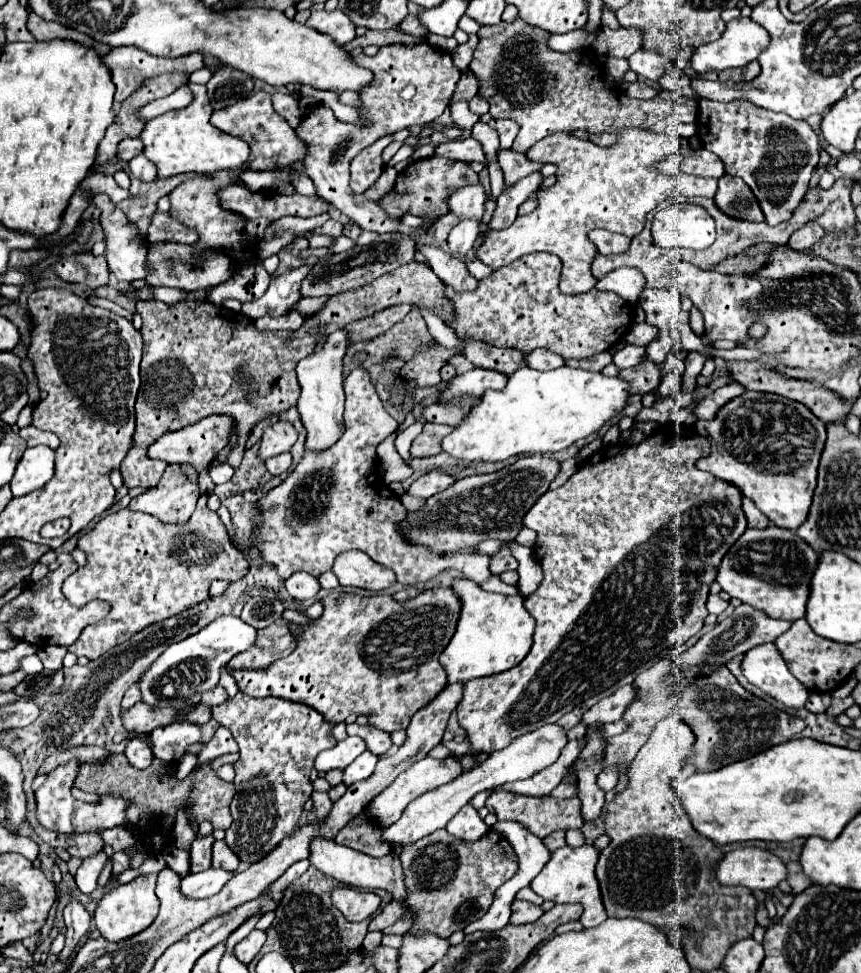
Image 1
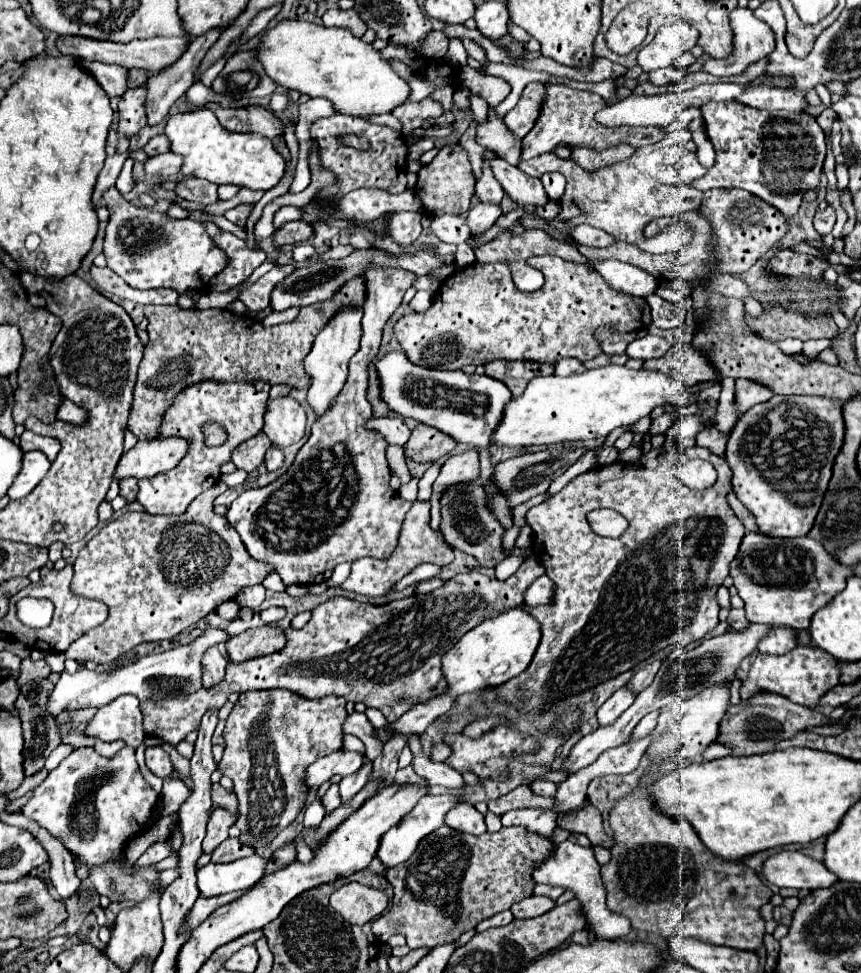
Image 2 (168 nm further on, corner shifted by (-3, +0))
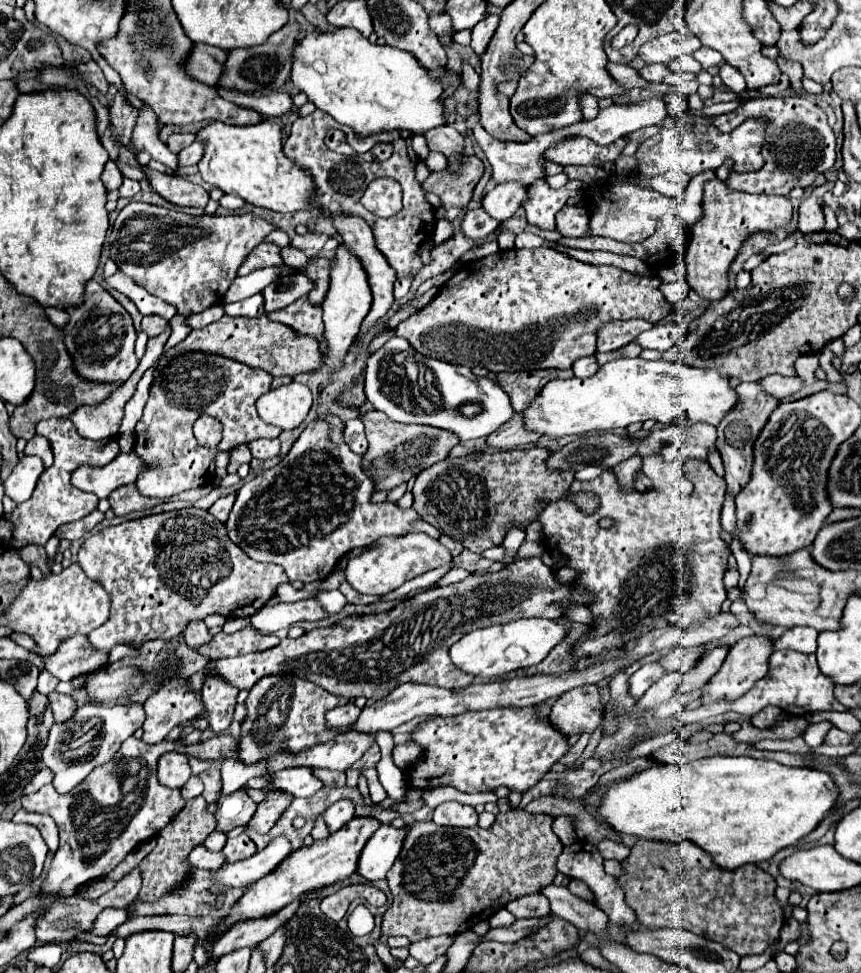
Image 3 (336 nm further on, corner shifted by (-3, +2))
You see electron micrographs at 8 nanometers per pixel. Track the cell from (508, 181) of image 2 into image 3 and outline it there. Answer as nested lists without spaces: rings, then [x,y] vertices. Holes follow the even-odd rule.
[[[543,178],[535,180],[529,186],[529,200],[523,204],[527,210],[527,222],[545,230],[555,230],[555,214],[567,204],[571,196],[579,196],[585,192],[585,184],[577,180],[569,180],[563,188],[553,190]]]

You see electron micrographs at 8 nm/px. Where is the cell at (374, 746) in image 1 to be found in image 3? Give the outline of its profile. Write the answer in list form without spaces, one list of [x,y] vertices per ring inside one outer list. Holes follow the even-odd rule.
[[[347,702],[345,706],[337,706],[337,708],[329,710],[325,714],[325,718],[327,718],[327,724],[333,726],[333,728],[347,728],[357,720],[359,712],[361,710],[353,702]]]

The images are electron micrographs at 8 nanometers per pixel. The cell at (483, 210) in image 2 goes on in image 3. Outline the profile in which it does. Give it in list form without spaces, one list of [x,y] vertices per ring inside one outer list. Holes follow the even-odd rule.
[[[503,182],[503,184],[497,184],[491,192],[485,194],[483,208],[497,222],[505,222],[521,208],[521,202],[525,202],[527,196],[529,196],[527,184]]]

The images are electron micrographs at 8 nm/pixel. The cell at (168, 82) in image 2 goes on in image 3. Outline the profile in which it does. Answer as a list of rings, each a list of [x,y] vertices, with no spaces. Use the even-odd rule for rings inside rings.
[[[143,106],[137,118],[137,126],[133,130],[133,144],[135,150],[147,150],[155,160],[165,164],[171,170],[177,170],[177,154],[167,150],[167,146],[159,140],[159,130],[157,130],[157,116],[149,106]]]

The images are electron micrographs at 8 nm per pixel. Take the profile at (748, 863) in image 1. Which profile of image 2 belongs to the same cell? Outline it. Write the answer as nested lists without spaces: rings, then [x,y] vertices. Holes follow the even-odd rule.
[[[783,850],[777,854],[771,854],[763,862],[763,872],[761,876],[779,888],[827,888],[829,884],[837,882],[837,876],[825,870],[823,862],[817,862],[801,852],[791,852]]]

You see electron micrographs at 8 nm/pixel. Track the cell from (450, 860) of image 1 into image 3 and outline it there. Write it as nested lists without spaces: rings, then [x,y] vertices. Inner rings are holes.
[[[521,808],[519,810],[511,810],[507,814],[497,814],[493,826],[487,828],[487,830],[483,830],[479,826],[475,826],[475,828],[445,828],[445,826],[437,826],[435,822],[415,822],[415,824],[411,824],[411,828],[409,828],[409,832],[405,836],[401,854],[399,854],[399,858],[395,860],[393,868],[387,874],[389,890],[393,894],[393,904],[383,914],[383,934],[385,936],[407,936],[409,942],[417,942],[417,940],[423,940],[423,938],[429,938],[429,936],[439,936],[439,934],[451,934],[451,936],[453,934],[461,934],[461,932],[469,930],[473,926],[473,922],[477,924],[479,920],[487,920],[491,914],[501,910],[513,898],[539,892],[543,886],[551,884],[553,878],[557,876],[555,864],[557,864],[557,858],[559,858],[559,854],[563,850],[563,844],[555,836],[555,832],[551,830],[551,824],[553,824],[553,816],[549,816],[549,814],[531,814],[531,812],[525,812]]]

